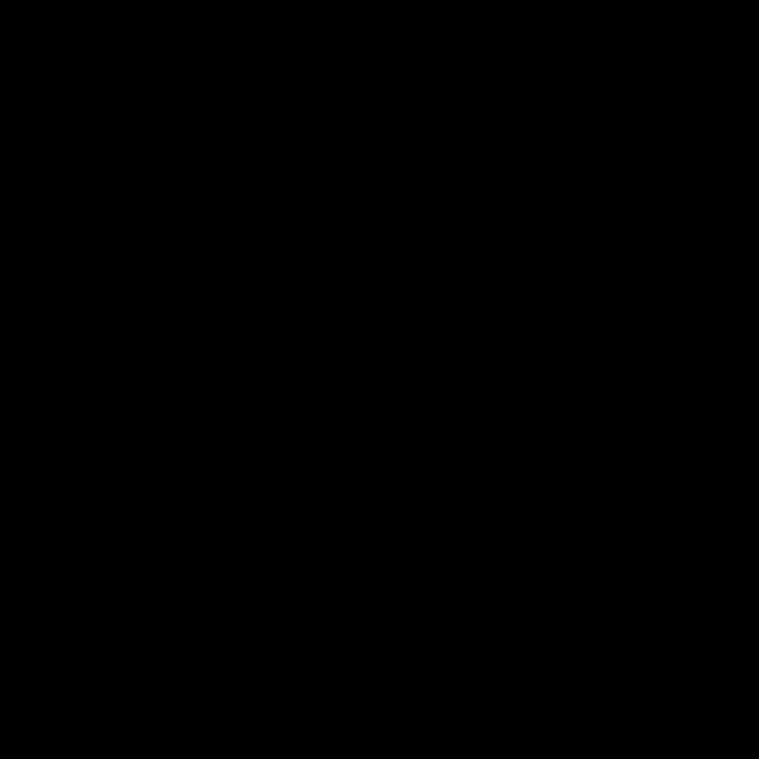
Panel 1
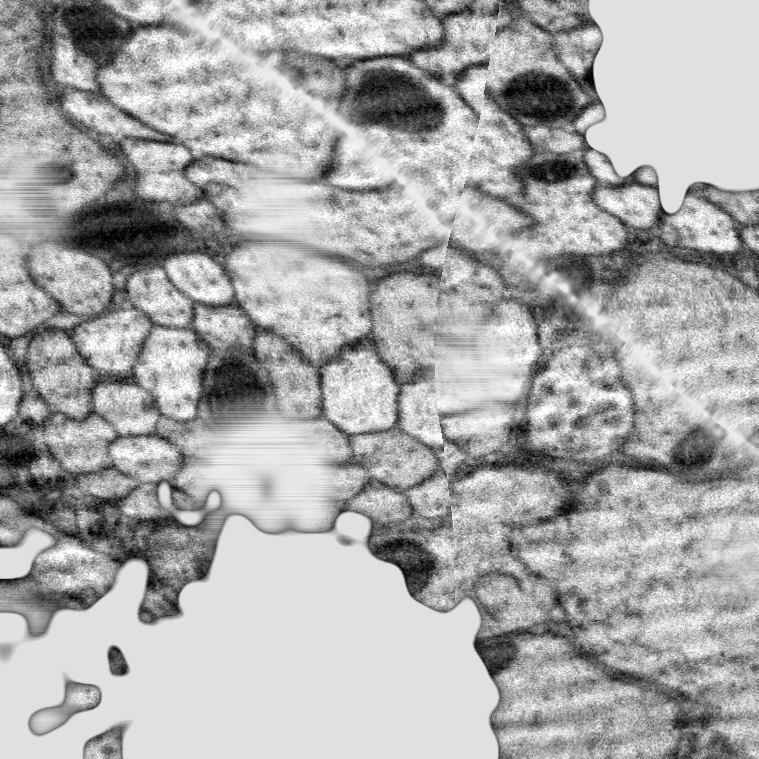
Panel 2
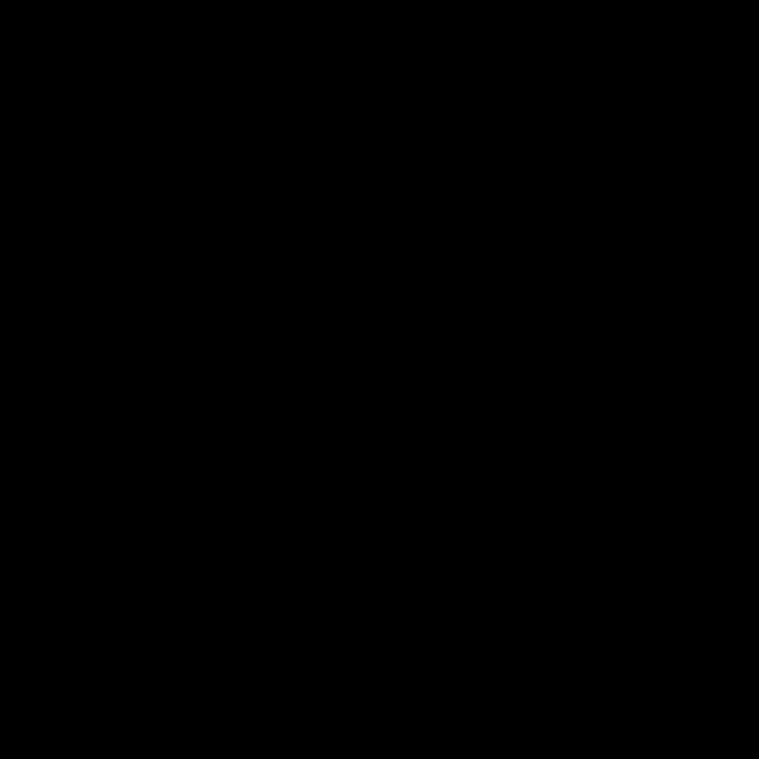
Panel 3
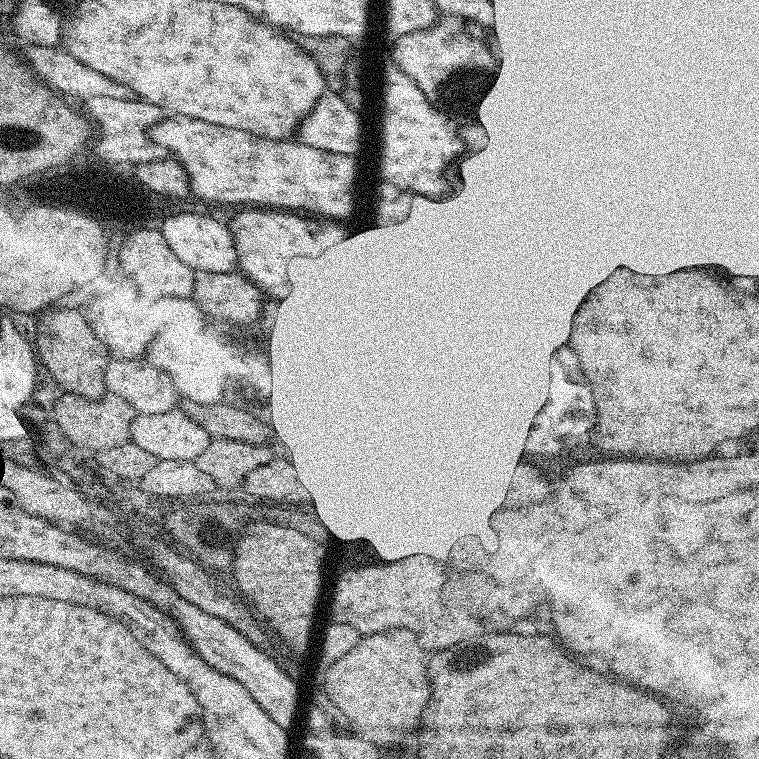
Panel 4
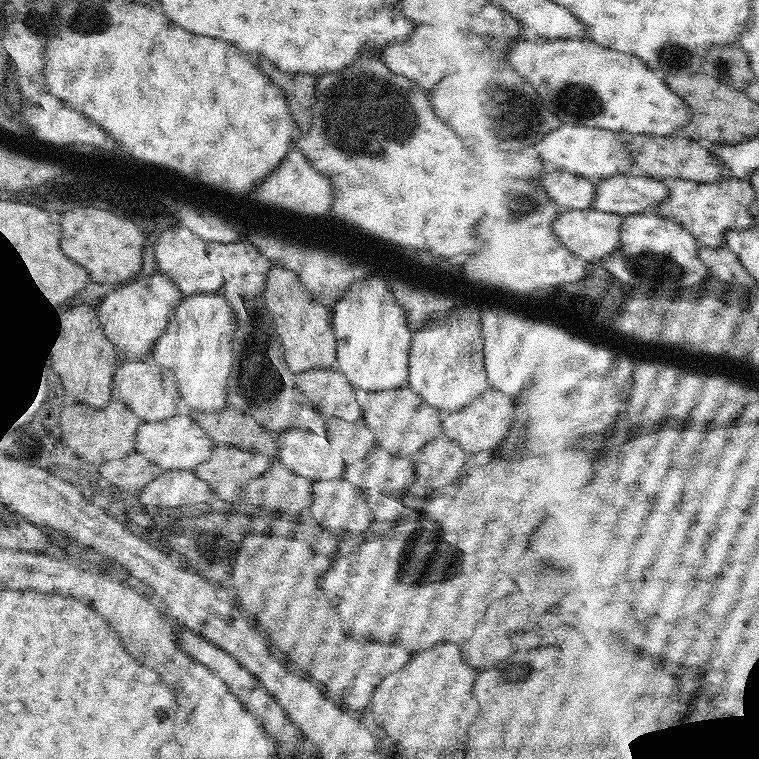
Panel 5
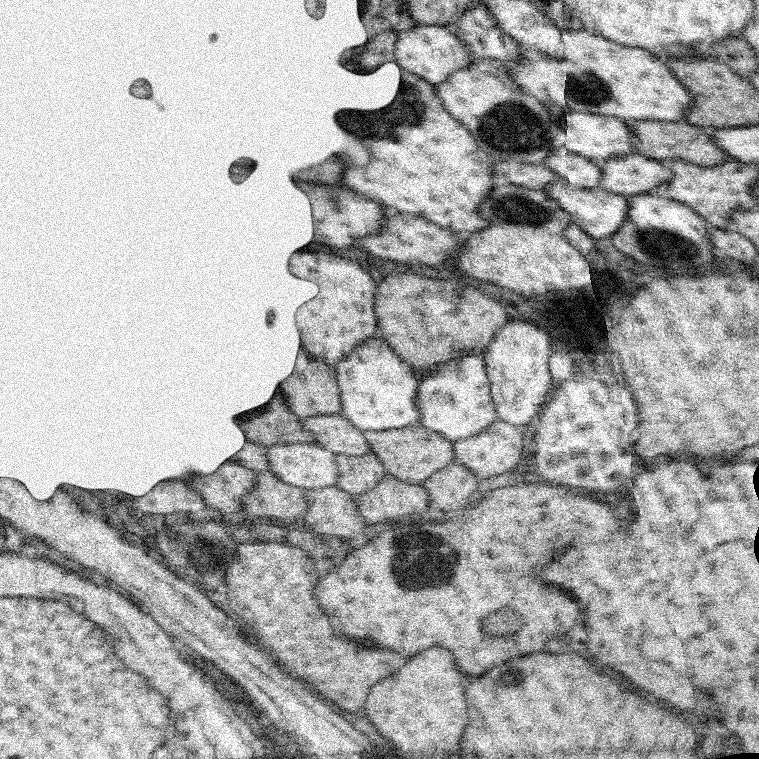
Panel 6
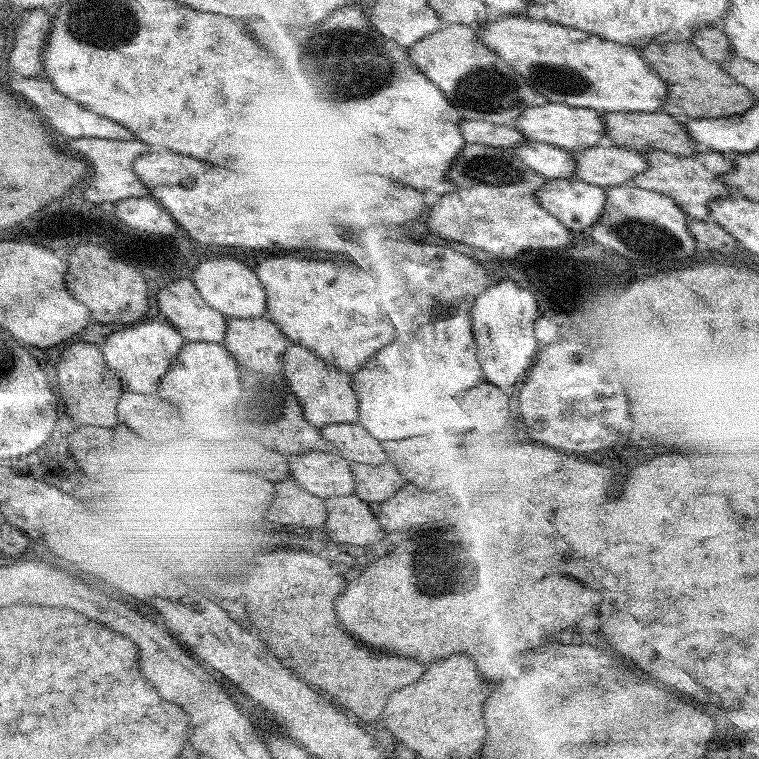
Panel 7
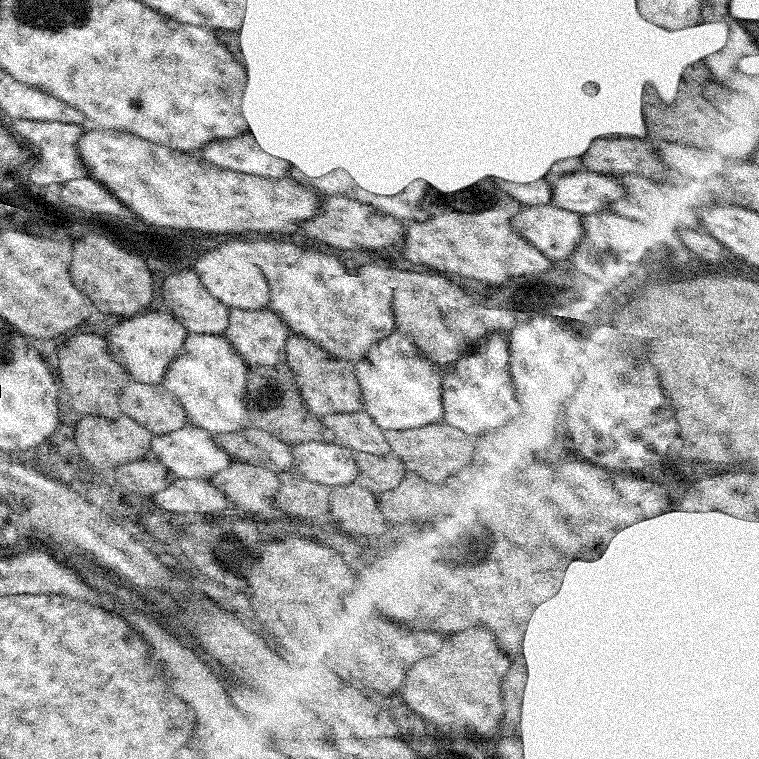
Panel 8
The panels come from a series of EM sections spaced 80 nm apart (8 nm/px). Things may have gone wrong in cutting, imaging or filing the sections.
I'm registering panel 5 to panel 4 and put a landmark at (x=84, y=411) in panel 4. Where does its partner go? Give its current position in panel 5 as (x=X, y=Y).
(x=86, y=420)

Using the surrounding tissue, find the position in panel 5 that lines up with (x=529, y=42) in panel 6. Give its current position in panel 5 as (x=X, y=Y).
(x=509, y=20)

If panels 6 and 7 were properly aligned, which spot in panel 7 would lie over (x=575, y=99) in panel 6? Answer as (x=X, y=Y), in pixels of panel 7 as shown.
(x=562, y=91)

